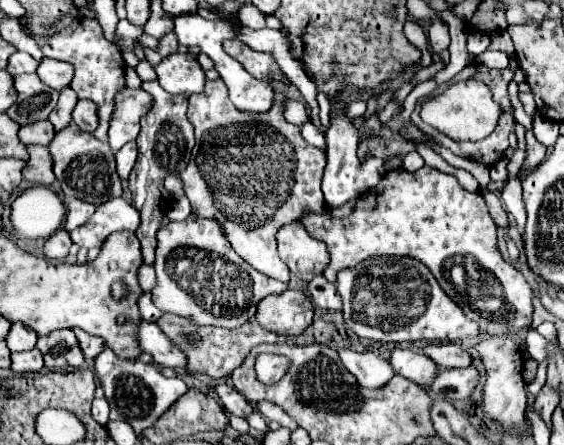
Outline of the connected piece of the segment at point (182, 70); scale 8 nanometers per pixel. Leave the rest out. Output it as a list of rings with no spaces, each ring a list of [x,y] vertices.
[[[171,54],[155,70],[159,84],[169,94],[197,94],[205,88],[205,72],[195,54]]]

